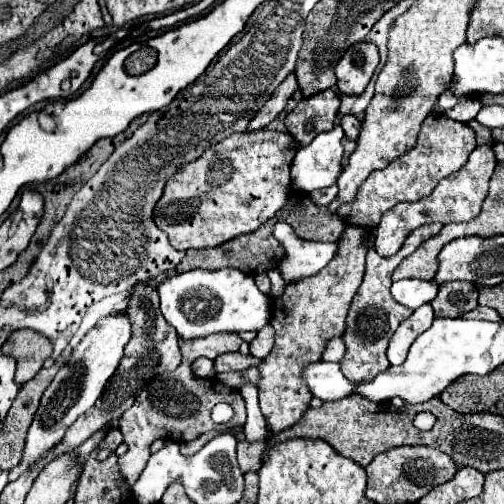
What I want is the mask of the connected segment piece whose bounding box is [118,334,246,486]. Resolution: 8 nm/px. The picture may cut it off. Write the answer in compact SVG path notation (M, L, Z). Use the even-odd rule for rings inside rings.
M212 334L208 338L194 340L194 342L180 340L180 348L182 348L180 366L174 372L158 374L150 382L146 382L146 388L142 388L134 406L122 414L120 426L118 426L124 434L124 442L128 444L128 450L122 456L118 456L120 474L128 486L132 486L142 474L150 458L150 444L156 438L168 438L168 440L172 438L174 442L188 442L188 440L196 440L200 434L206 434L206 432L230 432L236 426L244 426L246 406L244 406L242 394L238 390L226 387L216 379L209 381L198 378L190 368L192 360L198 356L216 358L224 352L238 352L240 344L242 344L242 338L238 334ZM174 380L180 382L186 392L178 392L178 388L174 388ZM218 402L228 402L230 406L238 406L234 408L234 418L228 424L214 424L210 418L210 410Z

